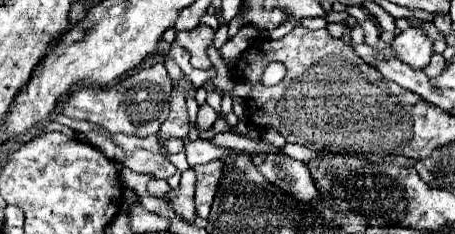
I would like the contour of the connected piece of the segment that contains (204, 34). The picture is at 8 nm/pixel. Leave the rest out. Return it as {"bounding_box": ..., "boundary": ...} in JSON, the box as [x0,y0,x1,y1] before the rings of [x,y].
{"bounding_box":[175,25,213,69],"boundary":[[[197,25],[191,31],[177,33],[175,43],[185,47],[191,55],[191,65],[199,65],[199,69],[209,69],[211,61],[207,55],[207,47],[213,47],[213,29],[207,25]]]}

